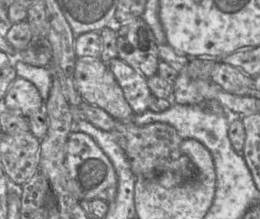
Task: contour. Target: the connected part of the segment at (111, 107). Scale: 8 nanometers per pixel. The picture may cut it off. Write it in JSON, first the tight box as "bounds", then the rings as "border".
{"bounds":[74,58,132,121],"border":[[[78,58],[74,81],[84,101],[105,110],[116,120],[132,121],[131,106],[107,63],[100,58]]]}

